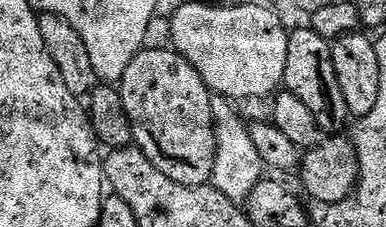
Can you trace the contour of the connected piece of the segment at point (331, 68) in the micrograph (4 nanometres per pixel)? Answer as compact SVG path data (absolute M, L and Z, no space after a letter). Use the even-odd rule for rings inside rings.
M313 29L293 30L289 35L289 49L296 52L290 57L285 69L284 89L291 91L311 111L311 116L319 124L322 132L341 132L345 121L351 118L347 108L347 100L343 100L343 88L339 88L339 80L335 76L335 64L333 55L329 49L331 42L321 35L317 35ZM297 50L301 50L297 54Z

